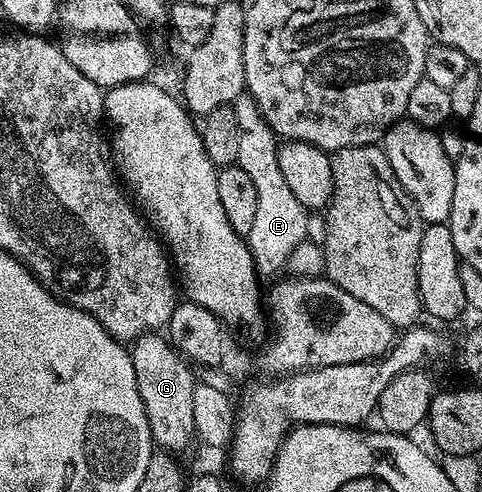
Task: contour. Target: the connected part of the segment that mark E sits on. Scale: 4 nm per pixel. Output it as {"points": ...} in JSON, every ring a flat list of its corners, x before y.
{"points":[[242,93,234,101,234,113,239,127,238,165,247,171,255,183,259,204,256,205,255,221,246,237,250,253,253,254,254,266,259,275,266,276,281,270,300,243,307,239,308,210,297,201,296,194,288,187,284,174,280,171,277,152,278,140,260,114,260,108,249,93]]}

